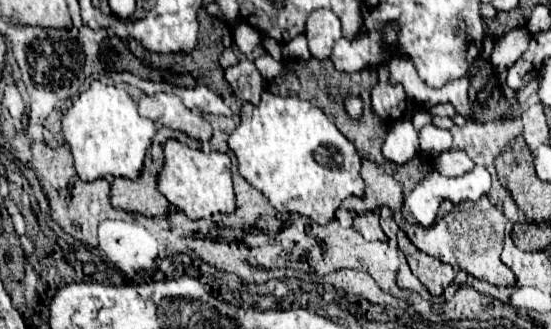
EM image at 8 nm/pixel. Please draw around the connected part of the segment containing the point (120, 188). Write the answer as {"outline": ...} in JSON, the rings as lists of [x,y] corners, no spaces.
{"outline":[[[151,155],[145,159],[145,167],[139,179],[121,179],[117,177],[111,185],[111,205],[129,213],[141,213],[147,217],[167,217],[169,201],[157,189],[157,175]]]}

